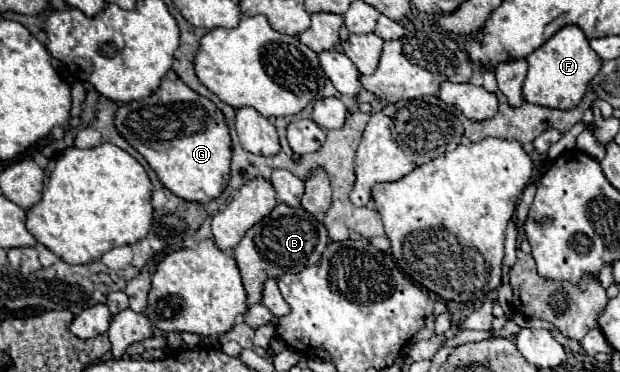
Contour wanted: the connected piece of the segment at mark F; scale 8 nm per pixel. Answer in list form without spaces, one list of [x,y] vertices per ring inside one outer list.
[[[569,25],[557,31],[545,45],[535,49],[527,57],[527,63],[529,63],[529,71],[523,83],[525,101],[539,107],[567,111],[581,103],[581,99],[589,91],[591,79],[599,73],[603,61],[589,47],[589,41],[583,35],[583,31],[577,25]]]

